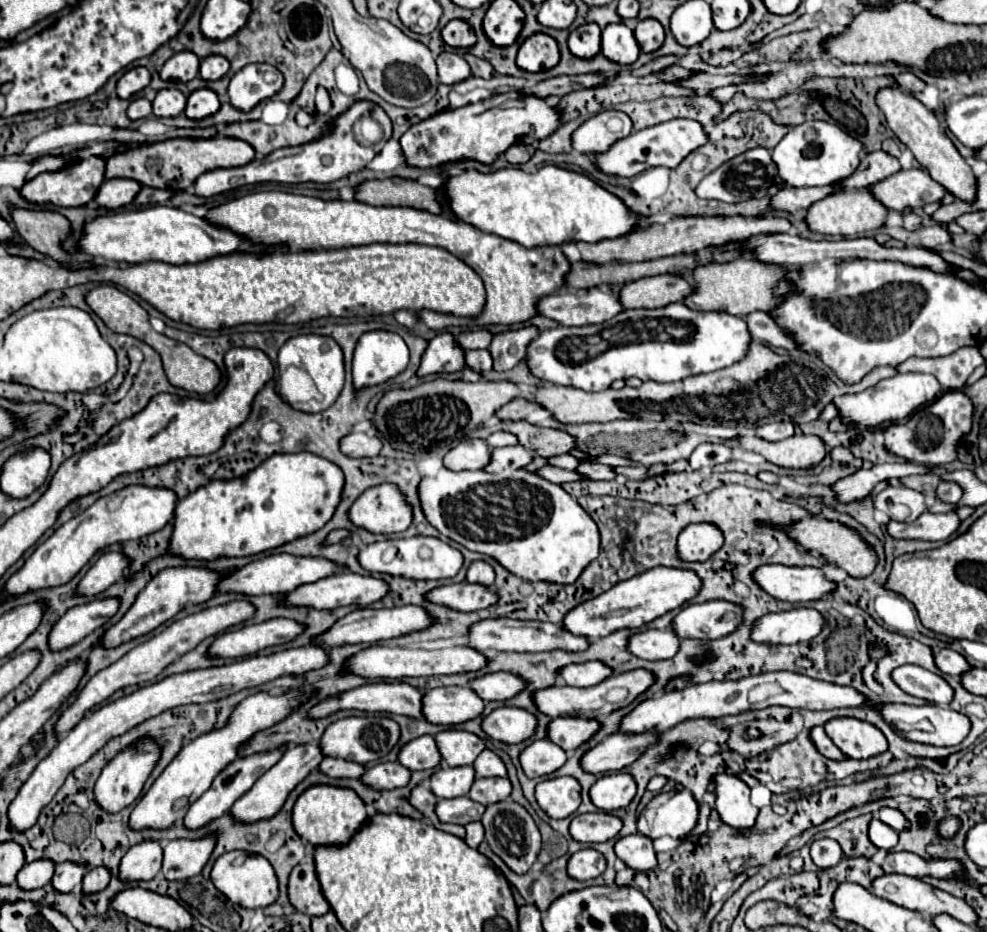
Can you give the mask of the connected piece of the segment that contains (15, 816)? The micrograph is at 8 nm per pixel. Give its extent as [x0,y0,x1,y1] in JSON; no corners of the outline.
[9,646,329,830]

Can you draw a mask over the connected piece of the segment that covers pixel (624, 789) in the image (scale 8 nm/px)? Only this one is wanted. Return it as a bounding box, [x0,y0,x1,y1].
[589,772,637,812]

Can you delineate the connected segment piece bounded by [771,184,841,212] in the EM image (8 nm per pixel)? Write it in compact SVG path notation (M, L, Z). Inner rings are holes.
M829 184L823 188L783 188L773 196L771 206L779 208L779 210L787 210L787 212L799 212L799 210L807 210L811 204L835 194L837 190L841 190L837 184Z

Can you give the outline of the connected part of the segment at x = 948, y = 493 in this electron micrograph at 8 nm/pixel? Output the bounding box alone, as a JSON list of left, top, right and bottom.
[937,482,963,504]

